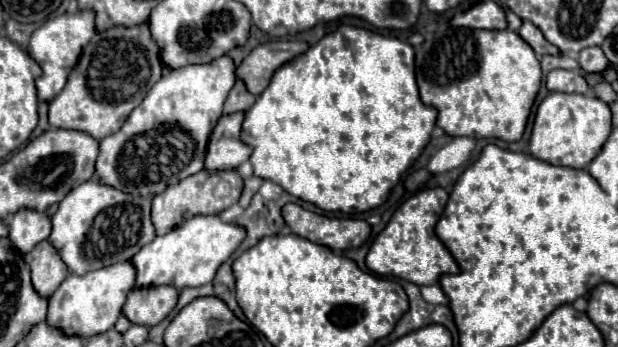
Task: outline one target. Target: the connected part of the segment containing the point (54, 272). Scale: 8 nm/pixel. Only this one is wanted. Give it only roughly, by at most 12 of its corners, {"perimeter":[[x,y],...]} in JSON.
{"perimeter":[[50,241],[24,261],[36,293],[48,299],[68,275]]}

